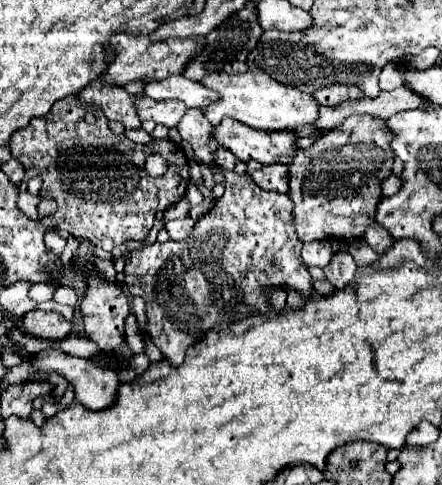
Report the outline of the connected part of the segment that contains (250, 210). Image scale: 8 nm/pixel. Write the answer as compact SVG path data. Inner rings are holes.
M224 170L222 172L224 176L224 196L216 200L214 208L202 216L196 224L194 224L194 230L190 234L188 240L182 240L182 242L154 242L152 246L146 246L142 250L132 250L132 256L130 256L130 262L126 262L126 288L130 294L136 294L136 296L142 296L146 300L146 316L148 316L148 324L146 324L146 332L150 334L152 342L160 348L160 352L174 364L178 366L182 360L184 360L184 354L186 354L186 348L192 346L196 340L200 340L200 336L204 336L210 328L226 322L236 322L236 320L242 320L244 316L250 316L252 312L266 312L268 308L268 296L264 296L264 288L266 286L292 286L294 290L298 290L300 294L310 294L312 290L312 278L306 270L306 264L302 262L300 258L300 250L302 250L302 242L298 240L296 236L296 226L294 226L294 216L292 216L292 200L286 196L286 194L280 194L280 192L272 192L272 190L262 190L250 174L236 174L236 172L228 172Z

